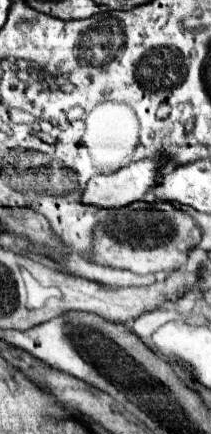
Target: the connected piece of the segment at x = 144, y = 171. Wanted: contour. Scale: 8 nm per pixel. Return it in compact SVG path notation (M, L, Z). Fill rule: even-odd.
M157 155L153 159L131 163L111 175L95 175L87 181L87 187L83 191L83 205L119 209L133 201L141 201L149 187L155 185L157 165L161 161L165 161L165 157Z

